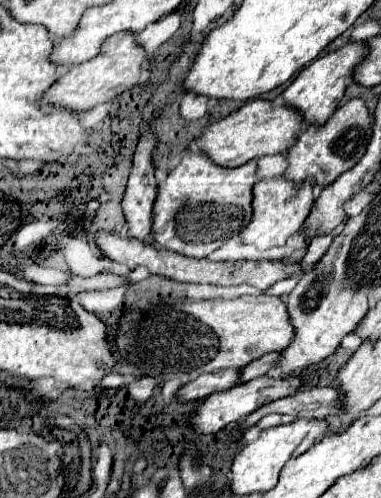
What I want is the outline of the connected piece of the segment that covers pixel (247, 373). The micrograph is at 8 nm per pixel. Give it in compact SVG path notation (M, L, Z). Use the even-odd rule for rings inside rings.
M273 352L273 354L265 354L257 360L253 360L251 364L247 364L241 372L241 382L247 382L247 380L253 380L253 378L259 378L259 376L265 376L273 366L277 366L277 358L281 358L281 354Z

